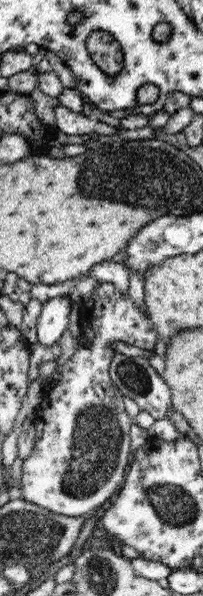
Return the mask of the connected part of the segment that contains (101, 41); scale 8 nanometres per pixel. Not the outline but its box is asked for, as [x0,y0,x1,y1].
[86,31,124,75]

